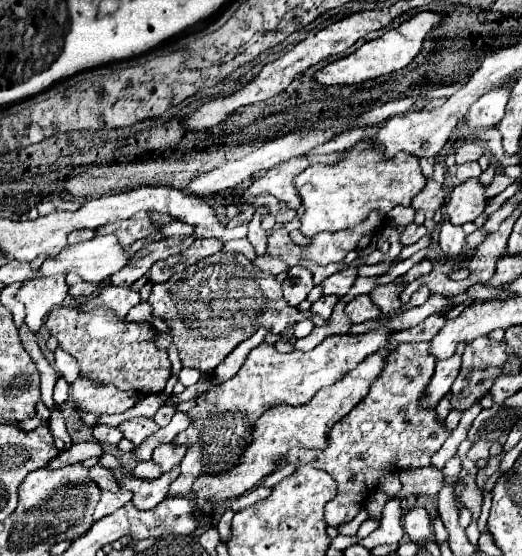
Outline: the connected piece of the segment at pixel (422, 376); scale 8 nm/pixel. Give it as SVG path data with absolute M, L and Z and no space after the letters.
M418 342L418 344L400 344L396 346L378 374L378 378L370 384L368 394L354 406L354 410L342 418L342 422L334 424L330 430L330 444L326 450L304 450L294 448L290 454L286 454L284 464L310 464L312 468L328 472L338 482L338 494L332 502L326 506L326 522L330 526L338 526L344 522L350 522L362 508L364 502L370 498L370 494L376 492L376 484L380 476L388 472L402 472L406 468L420 468L428 466L432 454L444 444L444 440L450 436L444 430L444 424L436 420L434 410L418 410L418 398L422 398L422 390L426 388L426 382L430 382L434 374L436 358L430 358L430 344Z

